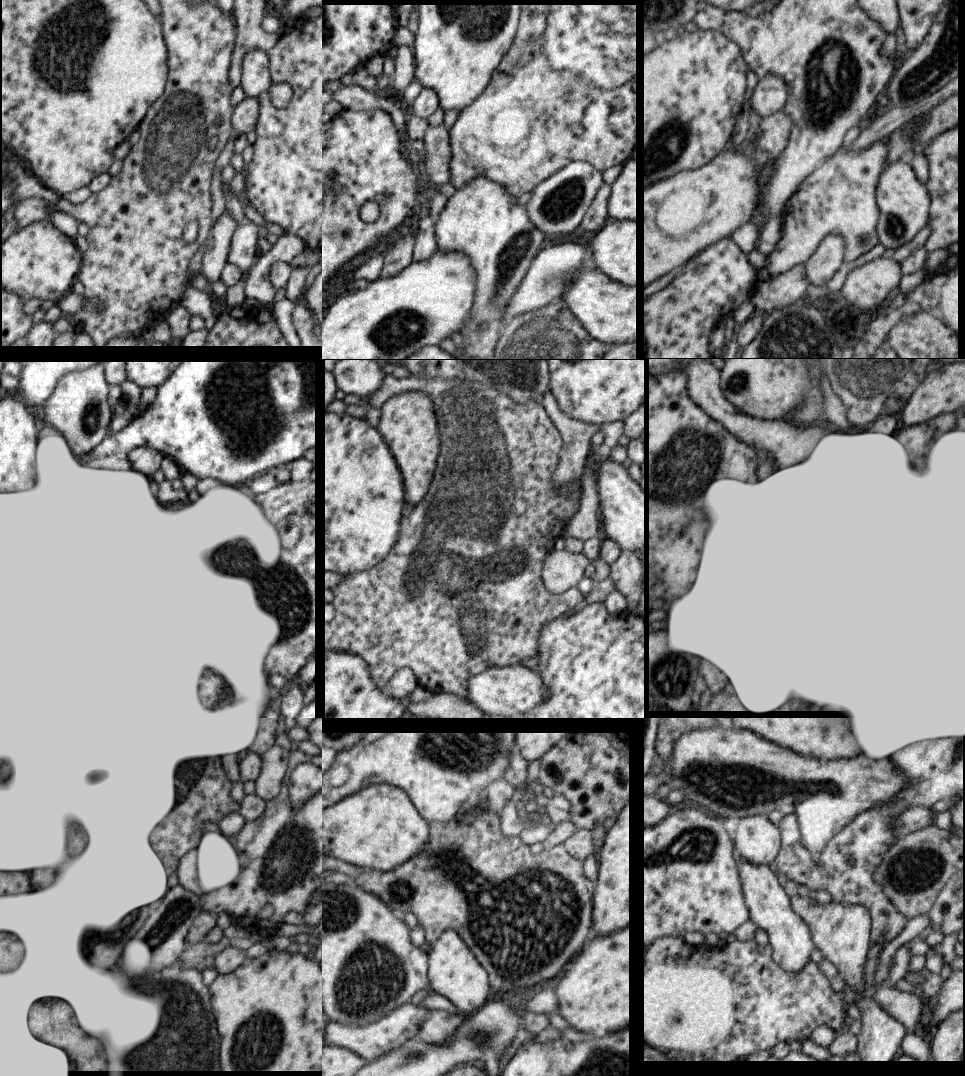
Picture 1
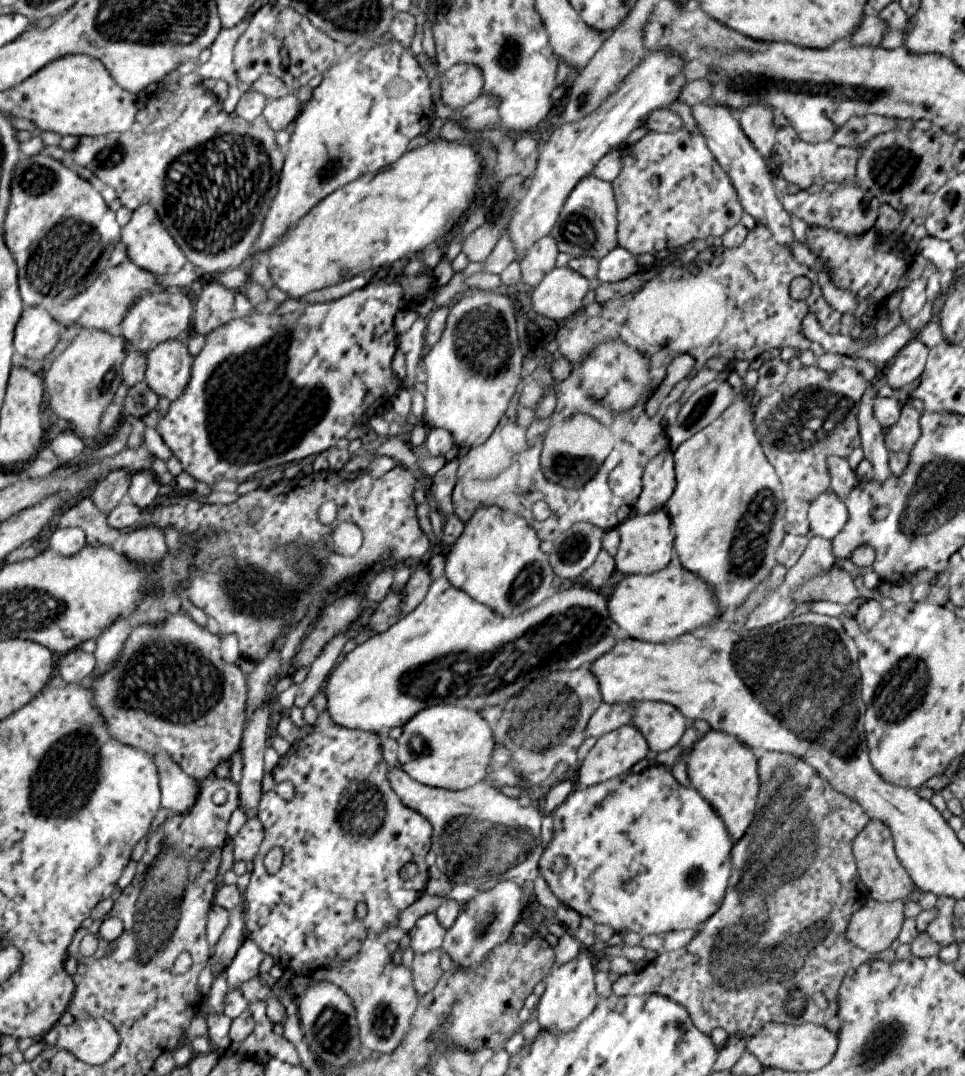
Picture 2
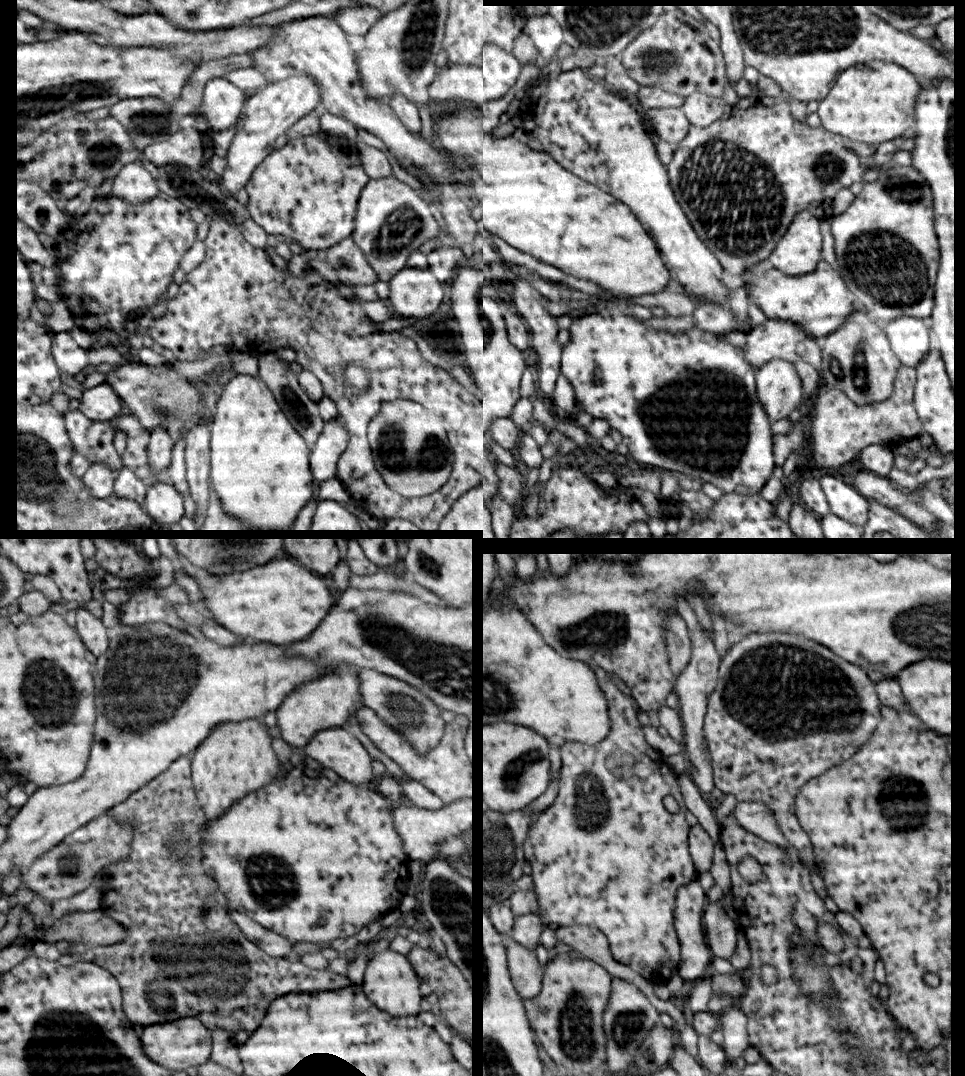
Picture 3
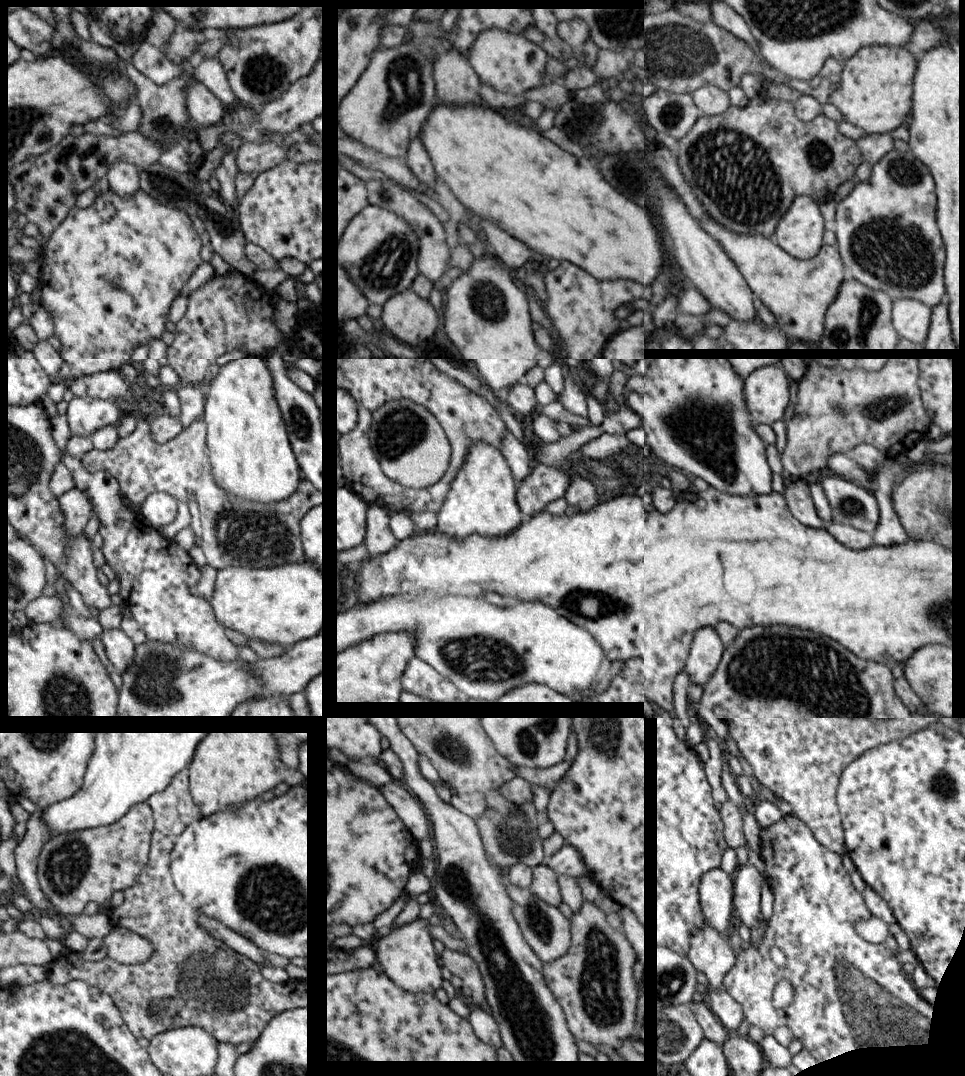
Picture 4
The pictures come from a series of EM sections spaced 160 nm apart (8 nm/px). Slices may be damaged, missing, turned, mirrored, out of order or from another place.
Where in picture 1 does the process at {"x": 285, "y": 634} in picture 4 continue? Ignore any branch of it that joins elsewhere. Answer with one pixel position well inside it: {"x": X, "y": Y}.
{"x": 630, "y": 252}

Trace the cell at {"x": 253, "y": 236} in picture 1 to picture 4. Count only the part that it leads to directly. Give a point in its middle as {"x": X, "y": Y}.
{"x": 714, "y": 891}

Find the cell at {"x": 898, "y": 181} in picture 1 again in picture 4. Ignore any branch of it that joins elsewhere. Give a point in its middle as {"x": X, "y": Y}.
{"x": 379, "y": 250}

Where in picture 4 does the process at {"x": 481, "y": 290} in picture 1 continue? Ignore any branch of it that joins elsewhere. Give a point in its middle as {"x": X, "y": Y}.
{"x": 481, "y": 502}

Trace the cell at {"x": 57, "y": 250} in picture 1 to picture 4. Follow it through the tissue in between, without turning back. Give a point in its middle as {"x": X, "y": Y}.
{"x": 921, "y": 820}

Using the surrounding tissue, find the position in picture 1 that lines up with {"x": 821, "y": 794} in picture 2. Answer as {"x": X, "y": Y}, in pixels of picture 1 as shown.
{"x": 503, "y": 436}

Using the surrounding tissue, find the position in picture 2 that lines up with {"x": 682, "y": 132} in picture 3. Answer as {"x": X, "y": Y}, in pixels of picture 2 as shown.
{"x": 270, "y": 126}

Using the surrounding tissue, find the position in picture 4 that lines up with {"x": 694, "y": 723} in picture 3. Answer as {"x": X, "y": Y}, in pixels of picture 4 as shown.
{"x": 695, "y": 707}

